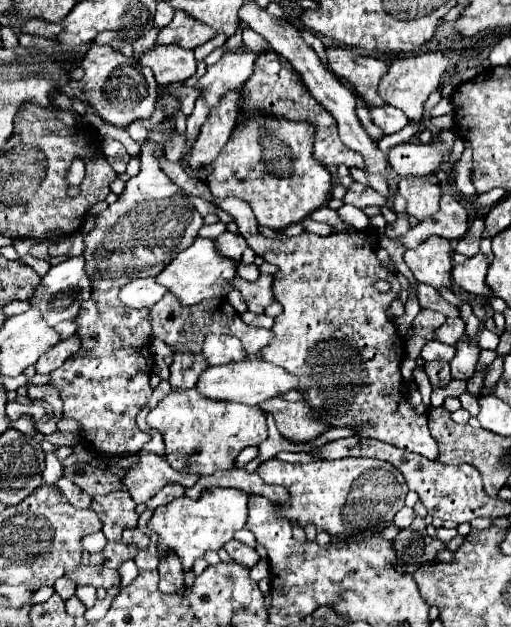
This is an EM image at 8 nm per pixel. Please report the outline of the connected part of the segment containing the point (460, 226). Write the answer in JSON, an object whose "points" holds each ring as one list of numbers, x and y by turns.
{"points":[[442,193,438,213,434,213,430,219,418,223,414,229,402,235,400,243,406,249,414,249,430,235,446,237,452,241,452,239,460,239,462,235,466,235,466,231,468,231,466,207,452,193]]}

